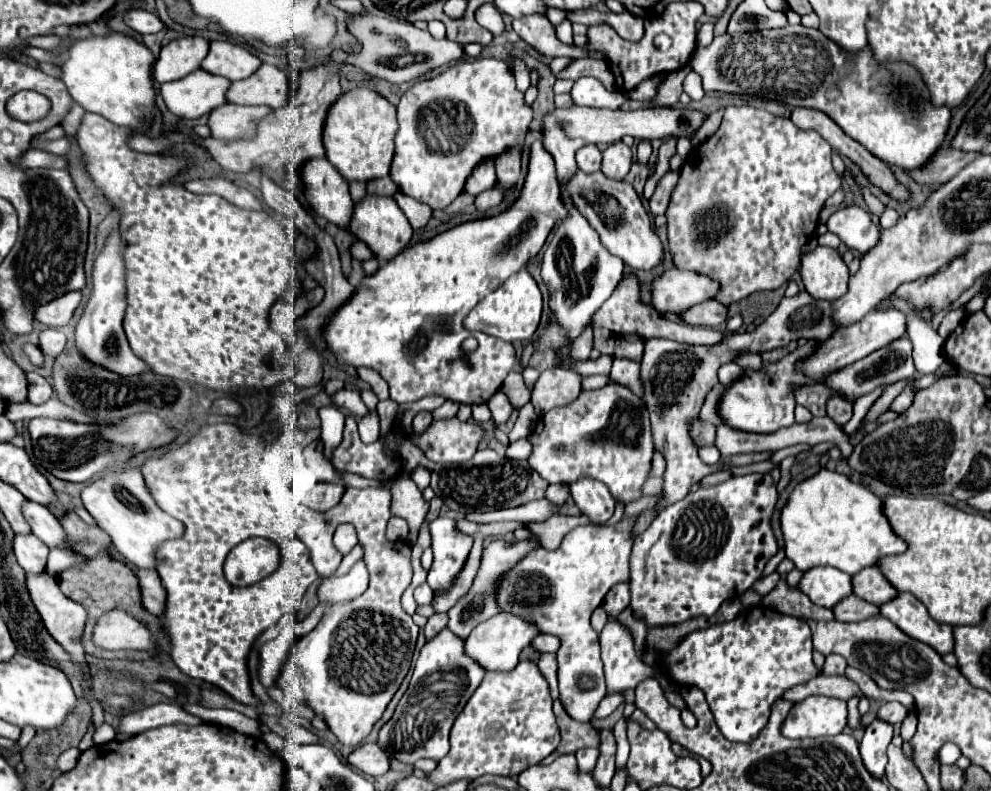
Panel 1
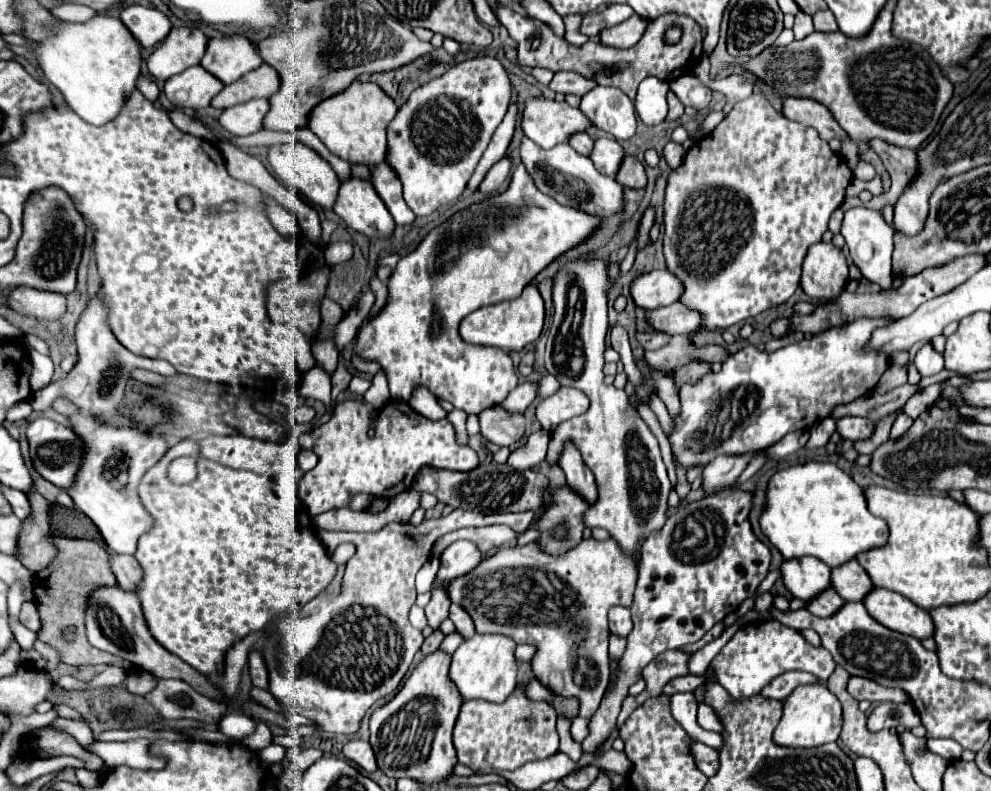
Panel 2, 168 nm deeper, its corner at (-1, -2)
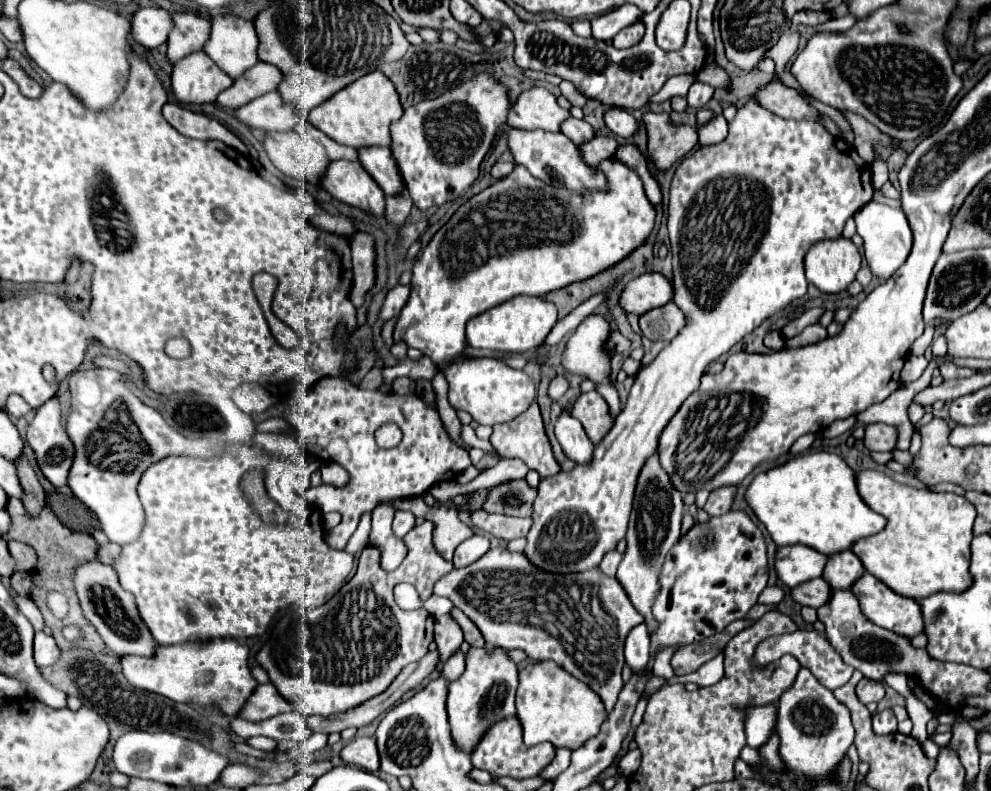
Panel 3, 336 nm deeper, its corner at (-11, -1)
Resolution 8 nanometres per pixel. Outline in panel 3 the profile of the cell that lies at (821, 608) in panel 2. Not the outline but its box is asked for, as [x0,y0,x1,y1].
[790,578,830,608]

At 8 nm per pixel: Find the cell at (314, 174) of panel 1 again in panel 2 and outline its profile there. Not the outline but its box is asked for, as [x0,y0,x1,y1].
[268,141,340,209]

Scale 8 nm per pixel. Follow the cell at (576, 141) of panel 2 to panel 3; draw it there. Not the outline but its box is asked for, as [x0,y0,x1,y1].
[560,116,594,144]

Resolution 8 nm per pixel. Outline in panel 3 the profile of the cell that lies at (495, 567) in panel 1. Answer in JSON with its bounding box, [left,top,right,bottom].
[442,652,466,682]

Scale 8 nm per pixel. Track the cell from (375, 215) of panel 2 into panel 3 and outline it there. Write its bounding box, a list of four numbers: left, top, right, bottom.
[320,160,384,216]

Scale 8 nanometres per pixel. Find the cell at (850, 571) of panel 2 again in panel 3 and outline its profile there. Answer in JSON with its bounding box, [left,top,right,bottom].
[822,550,864,588]

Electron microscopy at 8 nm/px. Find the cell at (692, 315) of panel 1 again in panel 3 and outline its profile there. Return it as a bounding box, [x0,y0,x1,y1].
[638,302,686,342]

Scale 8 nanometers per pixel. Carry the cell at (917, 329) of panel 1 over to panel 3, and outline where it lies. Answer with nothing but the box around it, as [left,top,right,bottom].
[854,200,912,278]

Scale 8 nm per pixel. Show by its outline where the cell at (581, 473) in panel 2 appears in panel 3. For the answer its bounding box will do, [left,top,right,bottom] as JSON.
[556,410,592,464]

